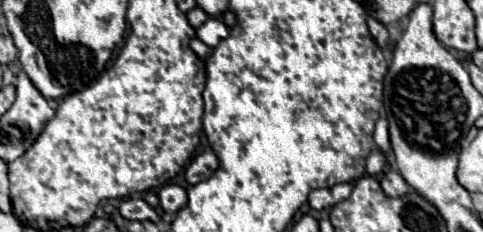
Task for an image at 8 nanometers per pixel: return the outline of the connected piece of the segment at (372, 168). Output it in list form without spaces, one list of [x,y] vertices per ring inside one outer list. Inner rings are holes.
[[[375,149],[375,151],[367,157],[365,171],[367,171],[367,175],[375,177],[375,175],[379,175],[379,173],[383,171],[383,167],[385,167],[385,157],[383,157],[383,153],[381,153],[381,151],[377,151],[377,149]]]

